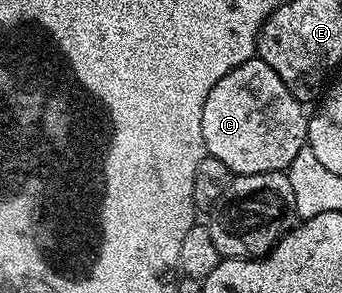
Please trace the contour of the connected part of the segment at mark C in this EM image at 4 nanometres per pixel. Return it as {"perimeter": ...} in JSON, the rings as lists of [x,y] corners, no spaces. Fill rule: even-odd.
{"perimeter":[[[255,56],[228,70],[215,87],[207,90],[200,132],[206,154],[223,161],[231,175],[256,175],[260,172],[287,171],[297,153],[307,147],[308,126],[309,113],[303,103],[292,96],[284,80],[262,58]]]}

